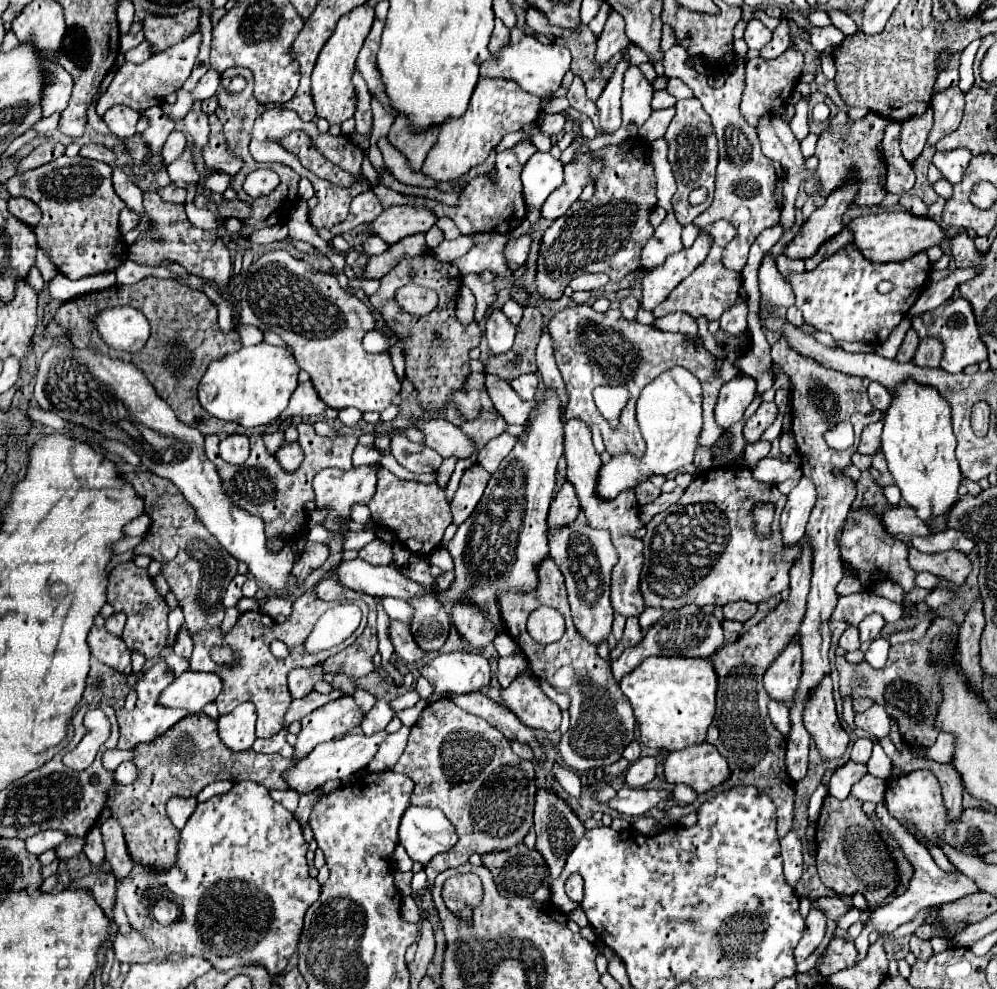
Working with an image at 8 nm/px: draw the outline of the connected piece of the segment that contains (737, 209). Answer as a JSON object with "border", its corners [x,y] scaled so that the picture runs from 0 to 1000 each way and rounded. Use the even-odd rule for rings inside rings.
{"border":[[[677,44],[669,55],[667,55],[667,77],[669,79],[681,79],[685,85],[689,85],[695,91],[695,97],[705,105],[705,111],[713,117],[717,138],[721,144],[721,166],[719,166],[719,182],[717,182],[717,200],[715,206],[701,216],[695,226],[705,231],[707,226],[713,226],[721,220],[731,222],[739,231],[739,239],[727,249],[725,255],[725,269],[737,275],[743,275],[753,247],[759,243],[759,239],[767,233],[773,231],[781,224],[783,216],[783,188],[787,184],[787,172],[783,166],[779,166],[777,174],[777,164],[771,162],[761,148],[761,138],[755,127],[749,125],[749,121],[743,117],[741,105],[743,105],[743,95],[747,89],[747,63],[745,59],[737,59],[731,69],[727,69],[727,85],[717,91],[709,85],[709,79],[705,75],[699,75],[695,69],[689,67],[691,55],[687,49]]]}

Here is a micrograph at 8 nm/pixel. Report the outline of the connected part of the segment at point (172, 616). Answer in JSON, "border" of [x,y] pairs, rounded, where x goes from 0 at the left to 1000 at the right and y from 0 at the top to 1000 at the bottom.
{"border":[[[178,613],[174,619],[170,619],[170,647],[168,647],[168,653],[174,653],[180,637],[184,635],[184,620],[183,616]]]}

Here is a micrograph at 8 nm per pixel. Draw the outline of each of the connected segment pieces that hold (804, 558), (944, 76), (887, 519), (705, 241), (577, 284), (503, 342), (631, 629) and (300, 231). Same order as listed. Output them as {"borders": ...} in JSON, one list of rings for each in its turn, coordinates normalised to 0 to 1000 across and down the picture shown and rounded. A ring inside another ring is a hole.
{"borders":[[[[807,542],[801,548],[803,560],[797,564],[791,582],[793,582],[793,601],[789,607],[783,607],[773,621],[769,621],[761,631],[753,633],[741,647],[727,651],[721,655],[711,667],[719,679],[719,720],[715,732],[711,734],[709,752],[715,752],[723,764],[727,764],[733,785],[729,789],[731,795],[755,793],[769,801],[779,815],[779,843],[785,847],[793,839],[795,829],[795,809],[797,809],[797,791],[789,785],[787,779],[787,744],[773,732],[769,722],[771,702],[765,696],[765,681],[777,667],[777,663],[799,643],[807,609],[811,601],[813,586],[813,570],[815,562],[811,562],[811,550],[807,550]]],[[[953,70],[942,74],[936,92],[942,93],[952,89],[952,87],[960,87],[962,83],[962,74],[960,70]]],[[[902,510],[890,518],[884,520],[884,530],[888,530],[888,536],[894,540],[894,542],[900,542],[900,540],[918,540],[918,542],[934,542],[932,540],[932,534],[928,534],[930,530],[926,526],[922,526],[916,518],[916,514]]],[[[703,237],[693,251],[671,259],[667,267],[649,275],[643,285],[643,311],[653,315],[657,309],[661,309],[671,299],[671,295],[707,263],[711,249],[713,241]]],[[[585,277],[585,279],[579,279],[573,283],[573,291],[575,295],[579,293],[599,293],[599,291],[605,291],[609,287],[611,279],[607,277]]],[[[492,313],[488,328],[486,328],[486,340],[490,346],[490,354],[494,358],[511,356],[517,342],[517,330],[507,322],[503,313]]],[[[629,625],[629,631],[627,631],[627,637],[625,637],[625,643],[623,647],[619,649],[619,653],[611,659],[611,667],[619,667],[623,663],[623,659],[631,653],[639,653],[639,649],[645,645],[643,637],[641,637],[641,629],[639,625]]],[[[300,201],[297,208],[290,216],[288,224],[290,231],[290,239],[296,243],[306,244],[315,250],[319,251],[324,257],[332,263],[334,268],[338,270],[340,277],[338,283],[341,289],[350,295],[350,282],[345,276],[344,270],[347,267],[346,260],[335,255],[330,246],[323,242],[318,234],[312,229],[309,223],[309,207],[304,201]]]]}

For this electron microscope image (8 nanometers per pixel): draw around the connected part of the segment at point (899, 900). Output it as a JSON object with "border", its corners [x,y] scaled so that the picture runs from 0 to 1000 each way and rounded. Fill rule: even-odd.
{"border":[[[888,811],[880,813],[880,823],[878,823],[878,825],[882,825],[884,831],[886,831],[886,833],[896,841],[896,845],[902,849],[904,859],[908,861],[908,868],[910,868],[910,870],[916,874],[916,878],[918,878],[918,884],[916,884],[914,896],[912,896],[912,900],[910,900],[908,904],[896,908],[896,912],[892,912],[892,914],[888,914],[888,916],[884,916],[884,918],[880,918],[880,920],[874,922],[874,930],[868,934],[868,938],[866,938],[866,942],[862,944],[862,948],[858,948],[860,973],[864,973],[864,971],[870,967],[870,946],[872,946],[874,942],[890,944],[890,942],[902,938],[904,934],[914,932],[916,926],[918,926],[922,920],[926,920],[926,918],[944,916],[944,914],[948,914],[948,912],[956,912],[956,910],[960,910],[960,908],[966,908],[966,906],[970,906],[970,904],[974,904],[974,902],[982,902],[982,896],[978,894],[976,888],[972,888],[972,886],[968,886],[968,884],[964,884],[964,882],[948,882],[948,880],[944,880],[944,878],[938,874],[938,870],[934,868],[934,863],[930,861],[930,857],[928,857],[924,851],[920,851],[914,843],[910,843],[910,841],[906,839],[906,835],[904,835],[896,825],[892,825],[892,819],[888,817]]]}

